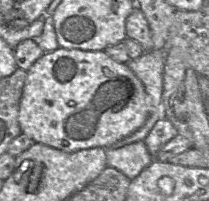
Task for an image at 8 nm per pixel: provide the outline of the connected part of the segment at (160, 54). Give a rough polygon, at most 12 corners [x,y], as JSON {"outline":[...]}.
{"outline":[[166,50],[144,52],[128,67],[147,93],[148,116],[109,148],[144,141],[163,116]]}

